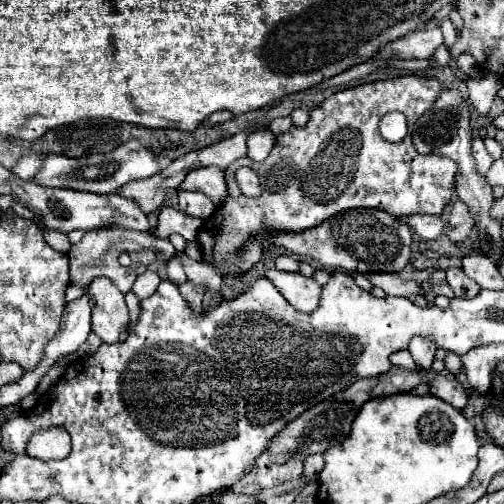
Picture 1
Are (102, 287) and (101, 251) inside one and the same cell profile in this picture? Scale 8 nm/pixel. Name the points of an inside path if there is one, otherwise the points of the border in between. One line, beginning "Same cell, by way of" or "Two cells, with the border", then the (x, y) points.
Two cells, with the border (87, 288), (93, 282), (93, 279), (107, 277), (125, 295)

